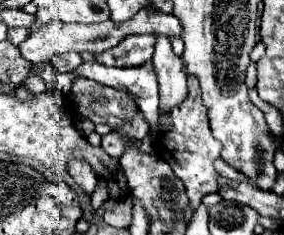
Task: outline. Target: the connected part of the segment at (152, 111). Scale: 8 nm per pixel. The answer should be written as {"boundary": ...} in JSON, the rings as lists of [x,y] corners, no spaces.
{"boundary":[[[85,61],[85,63],[81,63],[81,67],[77,67],[73,73],[59,75],[55,89],[61,91],[61,93],[69,93],[71,81],[73,81],[75,75],[83,75],[83,77],[87,77],[87,79],[93,79],[93,81],[101,83],[101,85],[107,85],[107,87],[113,87],[113,89],[117,89],[117,91],[129,93],[129,97],[133,95],[137,109],[141,109],[141,115],[143,115],[145,121],[149,123],[149,137],[157,137],[157,133],[159,133],[159,129],[157,129],[157,119],[159,119],[159,89],[157,89],[155,73],[153,73],[153,63],[145,63],[145,65],[141,65],[141,67],[119,69],[119,67],[105,67],[105,65],[99,65],[99,63],[95,63],[95,61],[91,61],[91,63]]]}

